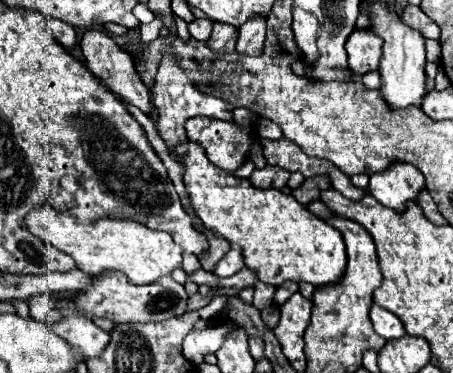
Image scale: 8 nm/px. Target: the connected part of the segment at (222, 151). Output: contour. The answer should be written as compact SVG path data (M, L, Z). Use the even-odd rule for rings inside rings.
M204 116L190 118L186 124L186 132L190 140L204 144L208 160L212 160L212 164L216 164L218 168L224 168L226 172L234 172L250 156L250 144L256 140L252 128L240 128L234 122L222 122L222 120L212 120Z

